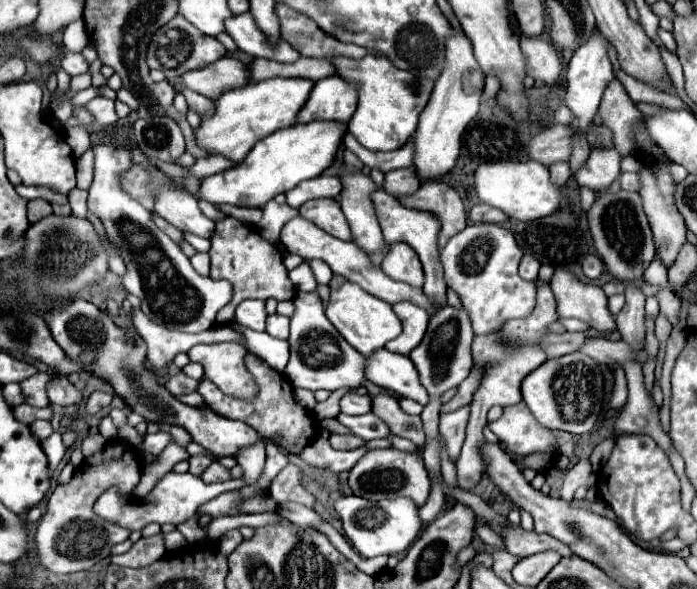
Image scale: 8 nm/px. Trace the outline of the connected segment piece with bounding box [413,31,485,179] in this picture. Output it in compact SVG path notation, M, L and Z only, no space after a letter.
M453 33L447 41L445 49L445 69L441 77L435 81L433 95L425 111L421 113L419 127L415 131L415 161L413 167L419 179L439 179L441 175L449 173L455 167L459 157L459 139L467 123L477 115L479 101L483 93L485 73L481 71L477 59L473 57L473 47L463 33Z

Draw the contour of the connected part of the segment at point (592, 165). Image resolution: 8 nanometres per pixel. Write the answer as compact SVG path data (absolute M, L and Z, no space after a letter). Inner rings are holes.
M595 149L589 153L585 167L577 171L577 183L587 185L593 191L601 191L609 187L621 169L621 153L617 149Z

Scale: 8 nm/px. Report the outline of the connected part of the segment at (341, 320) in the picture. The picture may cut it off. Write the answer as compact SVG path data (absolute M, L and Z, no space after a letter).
M349 281L341 289L331 291L325 315L335 325L335 329L347 339L347 343L365 357L371 355L373 351L385 347L387 341L395 339L401 333L401 321L393 313L391 305L369 295L365 289L361 289L355 283L349 283Z

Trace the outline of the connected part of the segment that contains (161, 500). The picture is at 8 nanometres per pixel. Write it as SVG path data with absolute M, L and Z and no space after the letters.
M169 471L169 473L155 485L155 489L153 489L149 495L145 495L143 499L135 499L135 501L133 501L131 497L121 497L115 487L107 489L107 491L95 501L93 511L95 511L97 515L101 515L103 519L107 519L107 521L113 521L113 523L117 523L117 525L121 525L121 527L127 527L129 531L133 531L133 529L143 529L147 523L153 523L153 521L159 523L159 525L163 525L163 523L179 525L179 523L187 521L189 517L193 517L195 511L197 511L197 507L203 505L205 501L221 495L221 493L225 493L225 491L241 489L243 485L245 485L245 479L231 479L231 481L225 481L225 483L207 485L207 483L203 483L199 477L195 477L195 475L191 475L191 473L179 475L179 473Z

